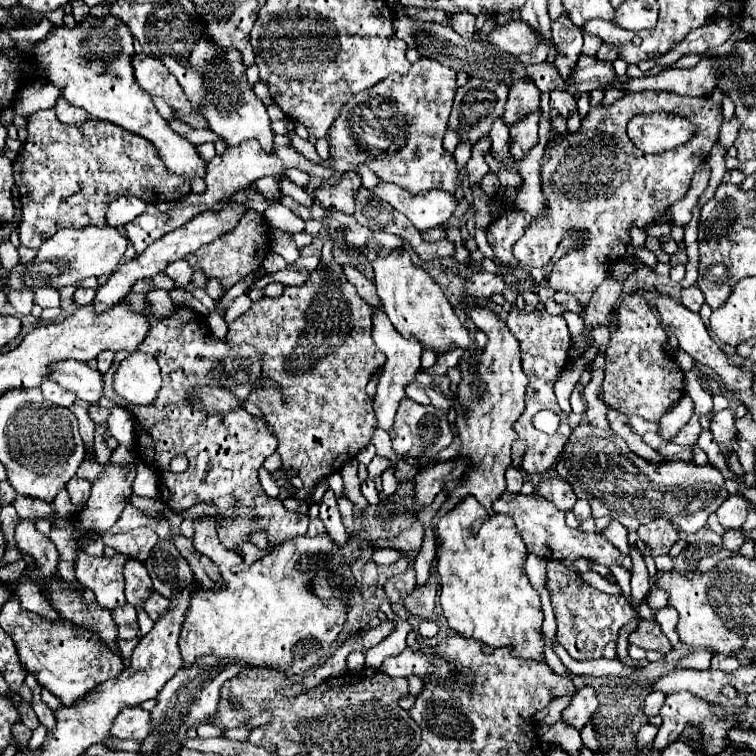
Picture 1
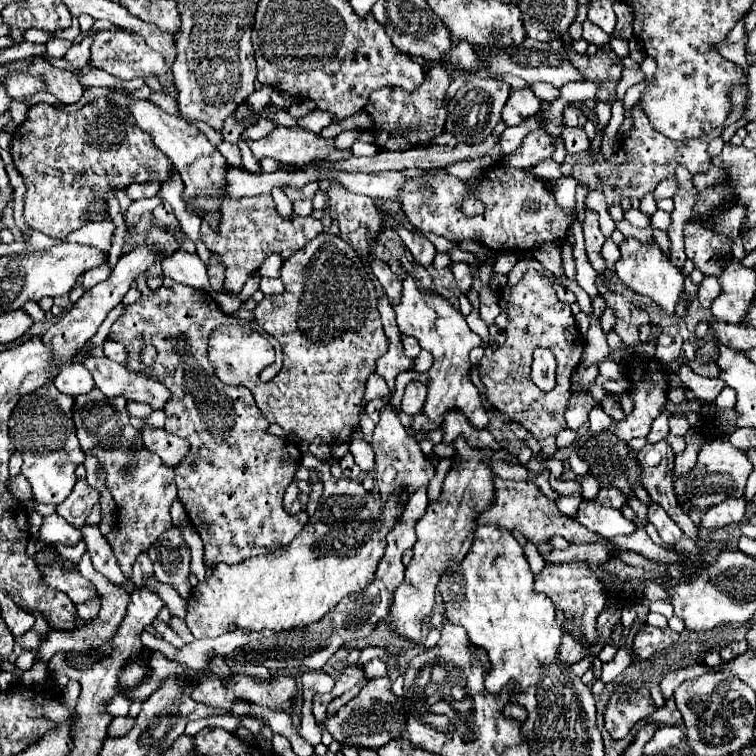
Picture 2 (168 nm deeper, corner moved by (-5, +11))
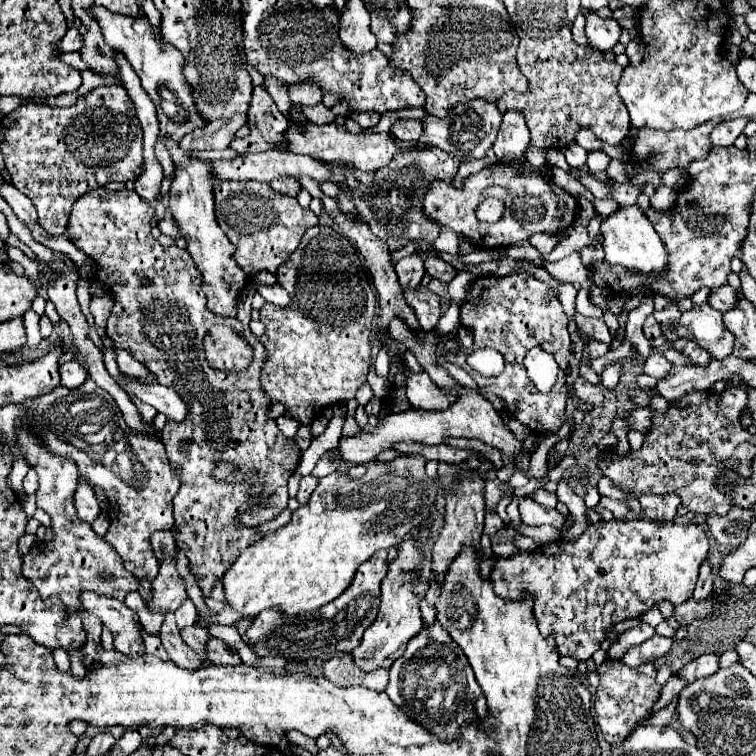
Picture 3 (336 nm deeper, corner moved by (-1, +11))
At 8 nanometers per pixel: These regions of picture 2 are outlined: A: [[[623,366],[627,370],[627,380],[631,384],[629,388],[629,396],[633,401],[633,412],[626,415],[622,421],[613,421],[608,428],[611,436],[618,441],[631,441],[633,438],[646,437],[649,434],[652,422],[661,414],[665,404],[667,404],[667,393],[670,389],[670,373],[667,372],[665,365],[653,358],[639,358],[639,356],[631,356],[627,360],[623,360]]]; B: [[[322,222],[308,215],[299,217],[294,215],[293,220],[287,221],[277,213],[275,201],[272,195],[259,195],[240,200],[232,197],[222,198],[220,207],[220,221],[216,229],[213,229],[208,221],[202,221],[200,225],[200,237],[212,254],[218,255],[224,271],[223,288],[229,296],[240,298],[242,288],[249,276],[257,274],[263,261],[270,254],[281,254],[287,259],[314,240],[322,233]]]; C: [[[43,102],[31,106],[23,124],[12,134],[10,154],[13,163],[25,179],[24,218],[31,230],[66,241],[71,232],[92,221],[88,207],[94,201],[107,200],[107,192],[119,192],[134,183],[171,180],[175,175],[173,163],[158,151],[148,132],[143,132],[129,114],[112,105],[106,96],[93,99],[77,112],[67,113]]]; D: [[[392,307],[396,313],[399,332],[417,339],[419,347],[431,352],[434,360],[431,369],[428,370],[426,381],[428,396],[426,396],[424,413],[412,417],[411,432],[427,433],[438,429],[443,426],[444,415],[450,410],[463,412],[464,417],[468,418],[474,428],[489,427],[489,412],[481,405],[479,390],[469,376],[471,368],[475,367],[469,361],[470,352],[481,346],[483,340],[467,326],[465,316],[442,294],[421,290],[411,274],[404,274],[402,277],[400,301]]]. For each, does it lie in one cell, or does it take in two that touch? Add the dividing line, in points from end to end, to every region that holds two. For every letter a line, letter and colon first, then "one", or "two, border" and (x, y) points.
A: one
B: one
C: one
D: one

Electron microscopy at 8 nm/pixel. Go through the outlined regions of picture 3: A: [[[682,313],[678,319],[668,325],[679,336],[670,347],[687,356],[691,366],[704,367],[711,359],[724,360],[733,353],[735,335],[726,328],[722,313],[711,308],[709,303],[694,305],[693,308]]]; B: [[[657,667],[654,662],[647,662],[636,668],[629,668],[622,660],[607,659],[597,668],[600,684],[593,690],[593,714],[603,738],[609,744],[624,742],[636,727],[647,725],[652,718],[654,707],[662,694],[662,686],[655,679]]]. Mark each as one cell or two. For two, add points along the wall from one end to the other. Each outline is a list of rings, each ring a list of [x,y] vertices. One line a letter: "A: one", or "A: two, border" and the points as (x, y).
A: two, border (679, 338), (686, 337), (692, 339), (712, 358)
B: one

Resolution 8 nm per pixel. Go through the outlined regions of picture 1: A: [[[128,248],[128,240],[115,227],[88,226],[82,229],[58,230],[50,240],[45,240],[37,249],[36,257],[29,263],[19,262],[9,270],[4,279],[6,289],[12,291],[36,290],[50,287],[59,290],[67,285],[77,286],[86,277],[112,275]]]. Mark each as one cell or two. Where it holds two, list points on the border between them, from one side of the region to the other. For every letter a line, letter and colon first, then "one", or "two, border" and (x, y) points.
A: one

